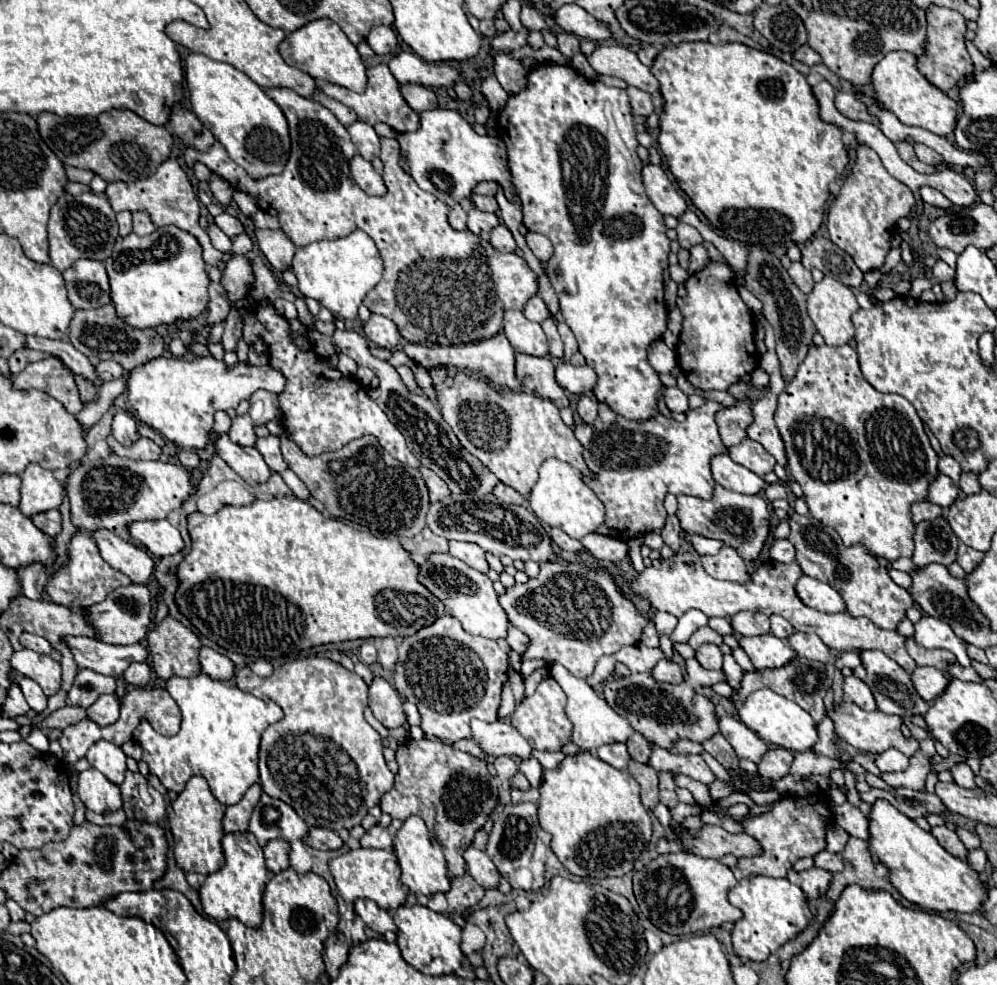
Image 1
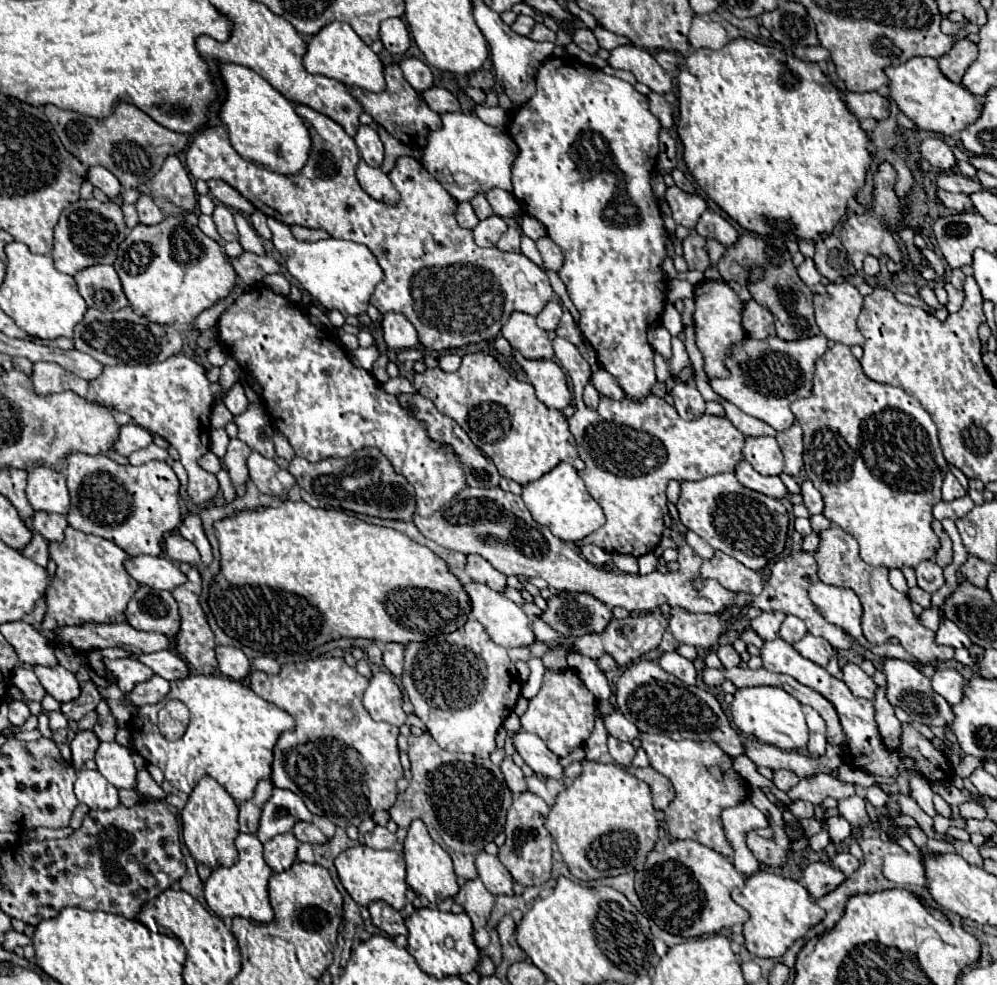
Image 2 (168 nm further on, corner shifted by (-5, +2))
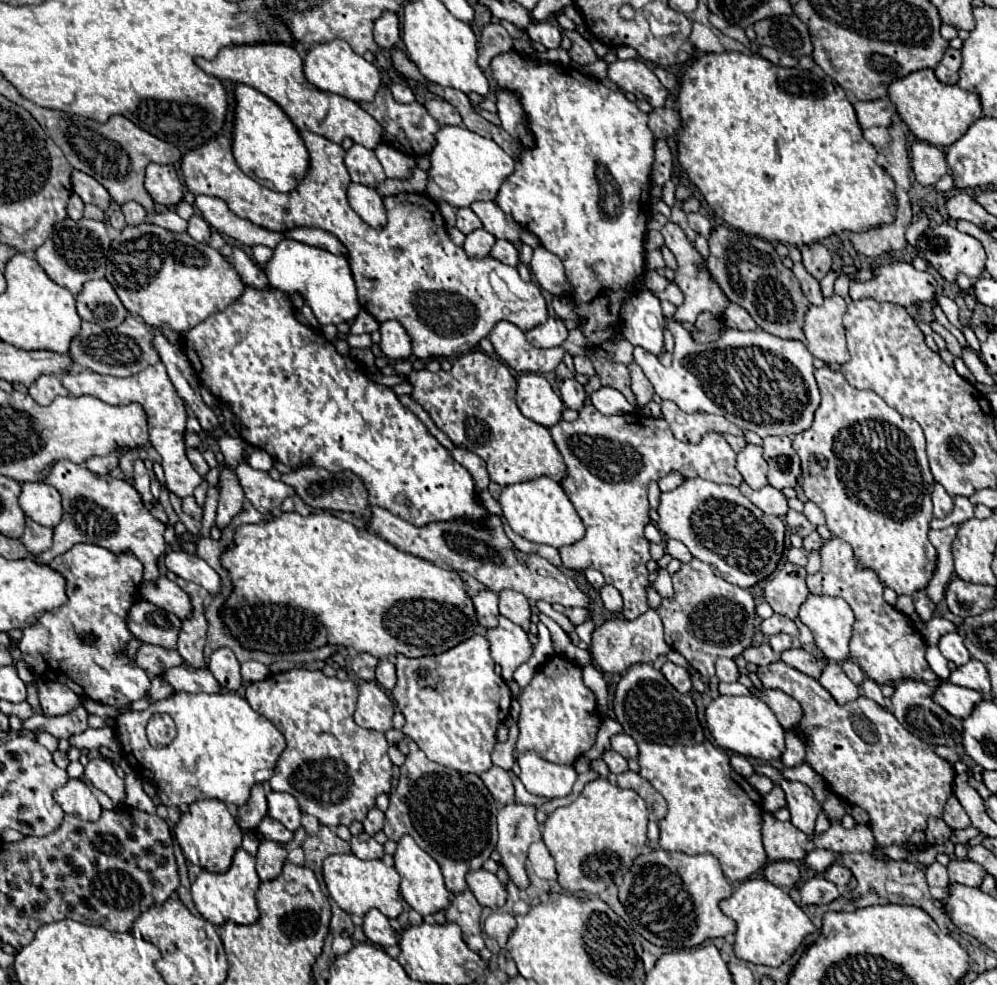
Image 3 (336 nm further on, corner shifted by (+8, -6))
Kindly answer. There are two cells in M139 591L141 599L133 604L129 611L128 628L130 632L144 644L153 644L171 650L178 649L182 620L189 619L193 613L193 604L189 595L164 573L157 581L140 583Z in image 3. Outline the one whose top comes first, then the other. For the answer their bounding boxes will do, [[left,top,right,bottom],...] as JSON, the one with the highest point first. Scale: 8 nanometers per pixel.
[[139,573,193,621],[128,598,182,650]]

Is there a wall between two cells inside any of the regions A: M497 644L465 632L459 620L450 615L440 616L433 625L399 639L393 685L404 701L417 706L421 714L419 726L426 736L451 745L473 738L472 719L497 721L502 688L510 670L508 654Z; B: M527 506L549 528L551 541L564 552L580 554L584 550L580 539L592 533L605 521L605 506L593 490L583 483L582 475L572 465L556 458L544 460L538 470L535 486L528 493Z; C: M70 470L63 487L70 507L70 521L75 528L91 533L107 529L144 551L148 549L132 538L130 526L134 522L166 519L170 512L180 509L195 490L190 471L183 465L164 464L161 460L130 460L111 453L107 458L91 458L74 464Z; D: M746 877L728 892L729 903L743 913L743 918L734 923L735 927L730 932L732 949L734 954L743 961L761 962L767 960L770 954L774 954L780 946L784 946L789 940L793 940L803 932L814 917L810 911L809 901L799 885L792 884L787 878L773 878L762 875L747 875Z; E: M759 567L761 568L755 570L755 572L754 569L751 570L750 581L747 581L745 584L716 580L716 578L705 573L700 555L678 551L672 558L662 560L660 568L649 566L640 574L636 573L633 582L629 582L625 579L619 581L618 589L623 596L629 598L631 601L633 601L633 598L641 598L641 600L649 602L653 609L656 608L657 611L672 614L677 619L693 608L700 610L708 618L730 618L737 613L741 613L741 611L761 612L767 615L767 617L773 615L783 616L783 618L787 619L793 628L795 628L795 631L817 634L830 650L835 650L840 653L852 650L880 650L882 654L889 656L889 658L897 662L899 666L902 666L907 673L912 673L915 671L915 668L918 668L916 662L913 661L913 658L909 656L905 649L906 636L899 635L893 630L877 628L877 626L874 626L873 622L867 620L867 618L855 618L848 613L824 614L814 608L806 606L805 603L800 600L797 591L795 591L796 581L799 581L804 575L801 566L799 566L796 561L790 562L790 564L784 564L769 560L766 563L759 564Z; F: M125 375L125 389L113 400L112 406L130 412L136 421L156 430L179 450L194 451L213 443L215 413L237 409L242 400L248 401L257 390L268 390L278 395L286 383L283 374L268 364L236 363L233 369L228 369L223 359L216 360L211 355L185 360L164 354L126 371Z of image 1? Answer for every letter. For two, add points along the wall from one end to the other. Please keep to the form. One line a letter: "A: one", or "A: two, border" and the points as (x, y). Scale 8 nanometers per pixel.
A: one
B: two, border (549, 528), (556, 526), (569, 536), (579, 540)
C: one
D: one
E: one
F: one

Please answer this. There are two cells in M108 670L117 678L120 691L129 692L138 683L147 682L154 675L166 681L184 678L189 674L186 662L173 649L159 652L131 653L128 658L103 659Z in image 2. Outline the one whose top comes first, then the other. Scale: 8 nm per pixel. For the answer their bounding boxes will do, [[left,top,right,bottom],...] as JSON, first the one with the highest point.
[[129,648,190,681],[103,658,155,692]]

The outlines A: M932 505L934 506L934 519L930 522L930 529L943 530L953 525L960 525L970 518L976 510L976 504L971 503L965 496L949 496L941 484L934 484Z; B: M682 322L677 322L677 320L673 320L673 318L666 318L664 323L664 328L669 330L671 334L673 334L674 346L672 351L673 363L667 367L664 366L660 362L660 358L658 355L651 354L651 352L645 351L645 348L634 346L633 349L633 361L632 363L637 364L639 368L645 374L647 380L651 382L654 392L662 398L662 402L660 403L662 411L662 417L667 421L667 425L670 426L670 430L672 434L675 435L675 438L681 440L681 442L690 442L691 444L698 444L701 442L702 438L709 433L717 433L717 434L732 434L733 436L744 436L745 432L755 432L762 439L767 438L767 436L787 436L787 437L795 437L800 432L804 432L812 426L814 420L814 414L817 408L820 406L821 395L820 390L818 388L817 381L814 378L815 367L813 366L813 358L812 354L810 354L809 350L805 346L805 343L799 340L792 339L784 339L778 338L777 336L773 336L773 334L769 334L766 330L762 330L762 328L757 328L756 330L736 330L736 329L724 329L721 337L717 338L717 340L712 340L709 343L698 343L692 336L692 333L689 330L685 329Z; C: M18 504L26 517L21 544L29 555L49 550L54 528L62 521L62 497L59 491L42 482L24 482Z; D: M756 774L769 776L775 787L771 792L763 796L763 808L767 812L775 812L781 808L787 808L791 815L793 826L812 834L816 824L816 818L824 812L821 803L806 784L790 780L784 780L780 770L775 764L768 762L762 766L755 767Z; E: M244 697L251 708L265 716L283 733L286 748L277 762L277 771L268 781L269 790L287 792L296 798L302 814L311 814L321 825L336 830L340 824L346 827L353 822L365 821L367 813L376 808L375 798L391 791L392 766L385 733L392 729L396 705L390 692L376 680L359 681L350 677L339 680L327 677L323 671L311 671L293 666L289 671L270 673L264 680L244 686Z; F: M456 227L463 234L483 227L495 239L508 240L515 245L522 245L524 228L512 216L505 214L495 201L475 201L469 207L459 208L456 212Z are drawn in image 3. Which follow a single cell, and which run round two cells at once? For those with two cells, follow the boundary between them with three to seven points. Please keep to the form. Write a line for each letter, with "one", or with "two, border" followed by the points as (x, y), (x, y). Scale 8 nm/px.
A: two, border (954, 497), (953, 508), (946, 516), (934, 518)
B: two, border (663, 400), (670, 399), (687, 412), (706, 412), (724, 415), (744, 432)
C: two, border (26, 517), (30, 517), (38, 523), (53, 529)
D: two, border (775, 785), (778, 785), (784, 791), (786, 807)
E: two, border (358, 682), (353, 719), (362, 727), (384, 733)
F: two, border (467, 207), (478, 217), (482, 226)

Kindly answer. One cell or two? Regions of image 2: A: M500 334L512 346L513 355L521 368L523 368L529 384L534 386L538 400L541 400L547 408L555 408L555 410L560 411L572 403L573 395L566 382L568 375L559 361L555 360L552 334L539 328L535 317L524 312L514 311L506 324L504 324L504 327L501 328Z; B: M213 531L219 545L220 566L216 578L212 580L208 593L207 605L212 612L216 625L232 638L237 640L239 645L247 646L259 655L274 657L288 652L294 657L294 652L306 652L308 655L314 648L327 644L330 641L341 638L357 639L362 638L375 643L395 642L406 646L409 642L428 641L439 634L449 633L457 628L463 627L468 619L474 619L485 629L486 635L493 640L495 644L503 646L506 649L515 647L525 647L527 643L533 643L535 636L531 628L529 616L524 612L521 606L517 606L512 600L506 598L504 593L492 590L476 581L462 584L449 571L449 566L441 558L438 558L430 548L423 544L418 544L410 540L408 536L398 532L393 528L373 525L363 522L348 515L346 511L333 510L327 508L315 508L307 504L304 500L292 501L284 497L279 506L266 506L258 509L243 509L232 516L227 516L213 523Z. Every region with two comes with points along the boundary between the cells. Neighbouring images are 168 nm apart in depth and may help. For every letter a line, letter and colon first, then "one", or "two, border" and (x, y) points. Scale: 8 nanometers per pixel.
A: two, border (513, 349), (515, 348), (530, 359), (554, 359)
B: two, border (463, 584), (462, 587), (469, 599), (469, 618)

